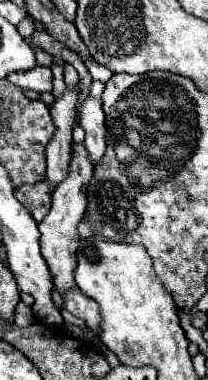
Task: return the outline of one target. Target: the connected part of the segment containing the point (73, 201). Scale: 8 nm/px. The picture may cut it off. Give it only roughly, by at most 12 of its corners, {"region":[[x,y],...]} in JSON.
{"region":[[73,144],[69,174],[39,224],[41,254],[61,294],[75,286],[77,224],[93,176]]}

